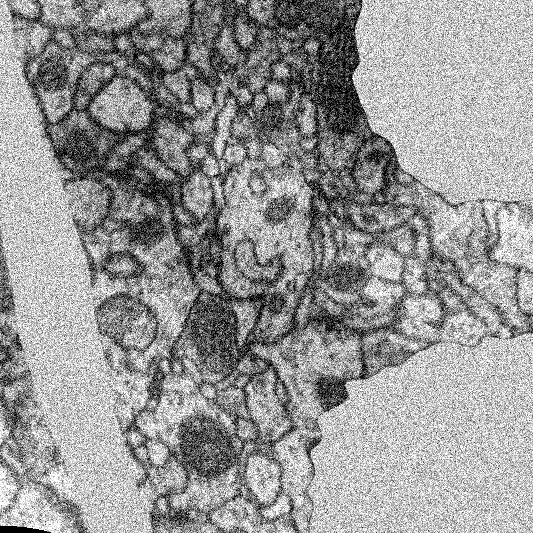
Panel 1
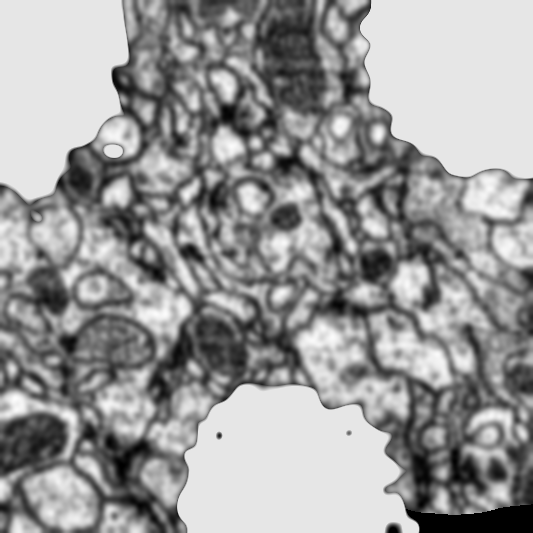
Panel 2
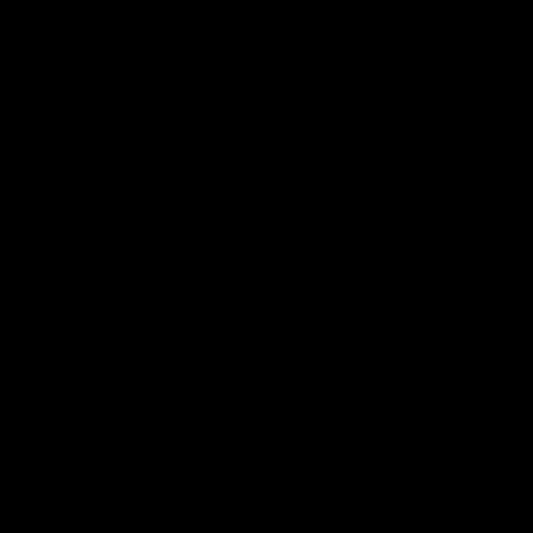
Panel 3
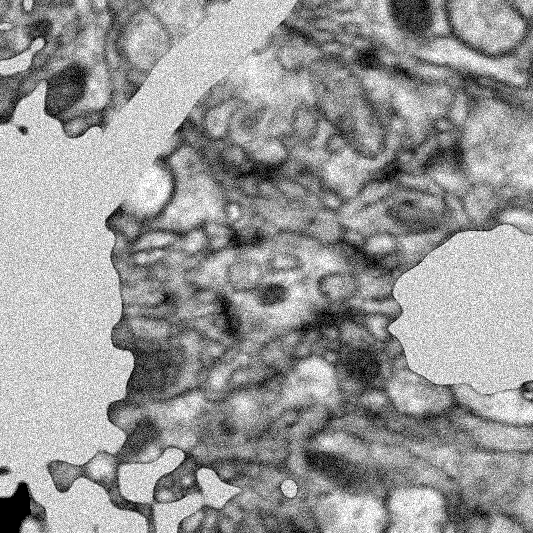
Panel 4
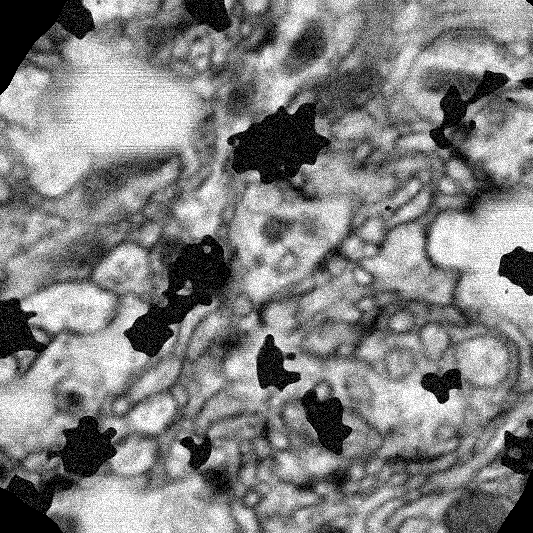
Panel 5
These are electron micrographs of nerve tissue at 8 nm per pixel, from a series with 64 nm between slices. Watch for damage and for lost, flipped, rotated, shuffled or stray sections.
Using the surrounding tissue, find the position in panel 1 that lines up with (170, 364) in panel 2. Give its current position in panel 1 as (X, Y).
(168, 352)

